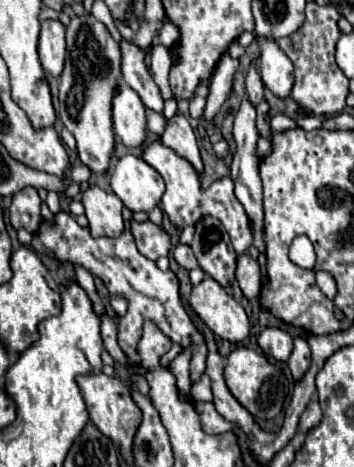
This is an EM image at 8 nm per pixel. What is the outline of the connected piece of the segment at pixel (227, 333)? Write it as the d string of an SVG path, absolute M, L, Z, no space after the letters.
M204 277L192 287L190 305L198 317L222 339L242 341L248 337L250 321L244 307L212 277Z

